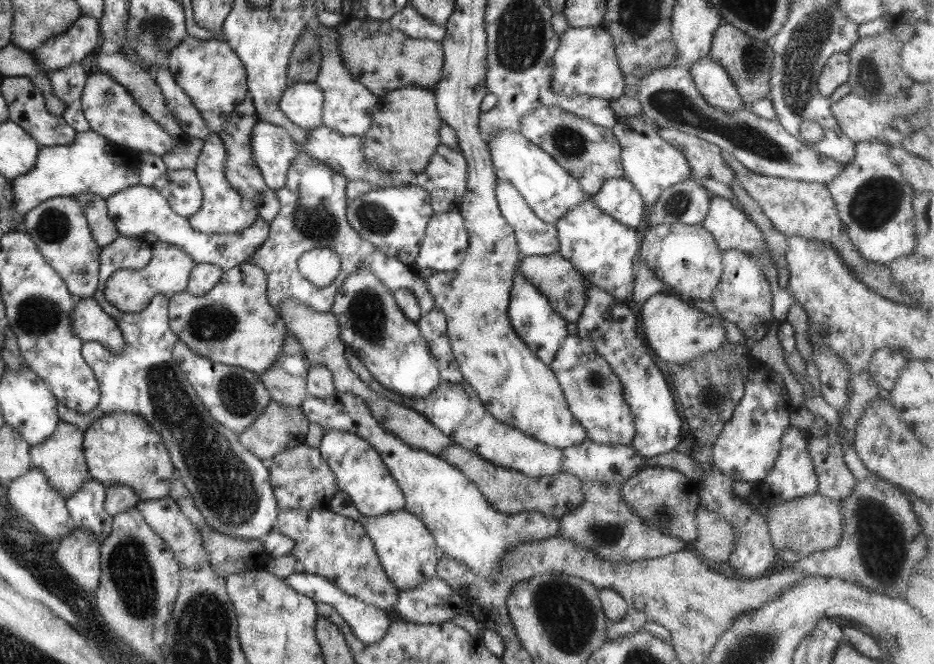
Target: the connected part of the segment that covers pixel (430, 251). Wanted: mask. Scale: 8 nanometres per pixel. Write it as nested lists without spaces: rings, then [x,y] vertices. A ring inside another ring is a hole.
[[[459,212],[434,213],[416,260],[416,268],[450,272],[459,268],[467,254],[469,238]]]

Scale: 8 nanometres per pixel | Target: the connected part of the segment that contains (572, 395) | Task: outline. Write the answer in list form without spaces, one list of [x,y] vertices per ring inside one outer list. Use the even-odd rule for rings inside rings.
[[[568,335],[561,342],[550,368],[563,390],[569,409],[585,428],[588,439],[596,444],[631,444],[635,437],[635,422],[622,383],[590,341],[578,335]]]

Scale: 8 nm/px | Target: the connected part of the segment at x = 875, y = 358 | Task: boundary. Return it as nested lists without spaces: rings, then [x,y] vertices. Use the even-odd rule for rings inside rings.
[[[884,347],[874,351],[867,372],[876,386],[890,392],[895,387],[900,372],[906,367],[907,361],[900,352]]]

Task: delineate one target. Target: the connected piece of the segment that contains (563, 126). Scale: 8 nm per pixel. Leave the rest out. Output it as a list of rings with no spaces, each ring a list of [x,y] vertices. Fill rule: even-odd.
[[[541,106],[523,116],[520,132],[562,165],[588,195],[595,195],[612,177],[623,176],[621,146],[612,128],[604,128],[557,106]]]

